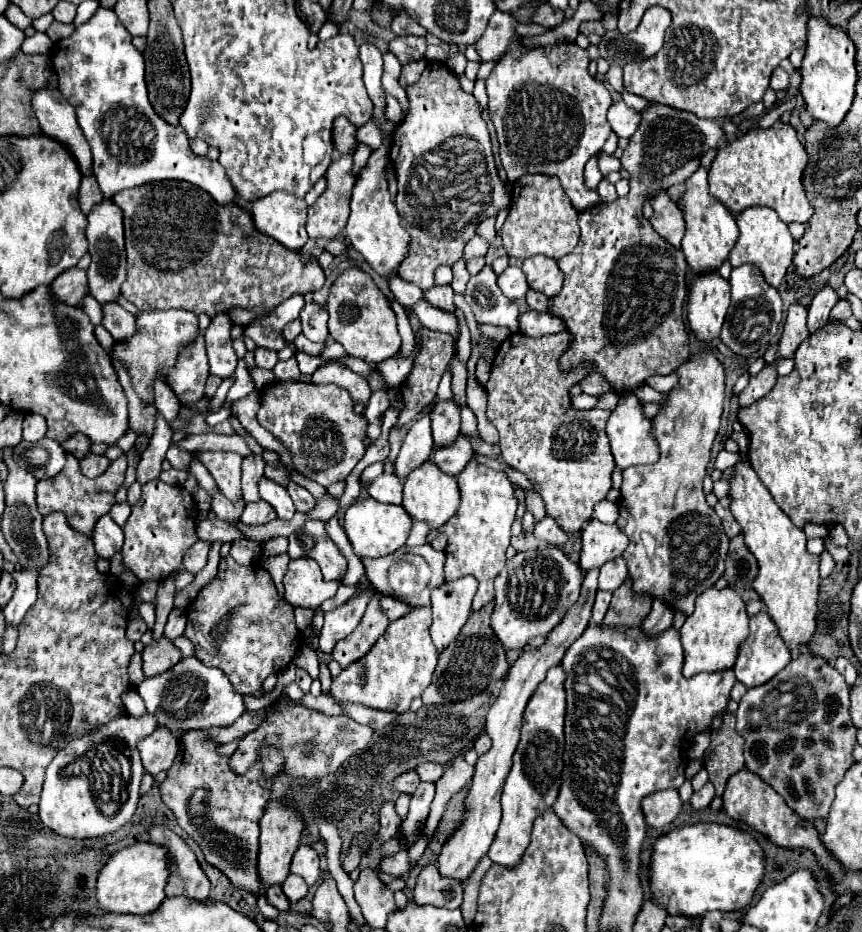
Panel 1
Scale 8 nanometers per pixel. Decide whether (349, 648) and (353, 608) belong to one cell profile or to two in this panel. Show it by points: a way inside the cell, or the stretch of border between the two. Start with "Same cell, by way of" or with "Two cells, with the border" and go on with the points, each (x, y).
Two cells, with the border (331, 655), (337, 642), (344, 640), (351, 632), (355, 631), (355, 628), (361, 623), (365, 615), (369, 602), (379, 594)

